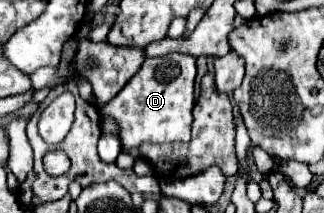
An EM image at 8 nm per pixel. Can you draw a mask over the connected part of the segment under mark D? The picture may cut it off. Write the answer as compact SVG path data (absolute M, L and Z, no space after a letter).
M170 53L162 57L148 57L140 67L138 75L126 83L126 87L100 109L102 115L112 117L120 129L120 143L122 151L130 153L136 151L142 143L170 143L170 141L188 141L190 139L190 123L192 123L192 109L194 109L194 79L196 79L196 59L190 55Z

